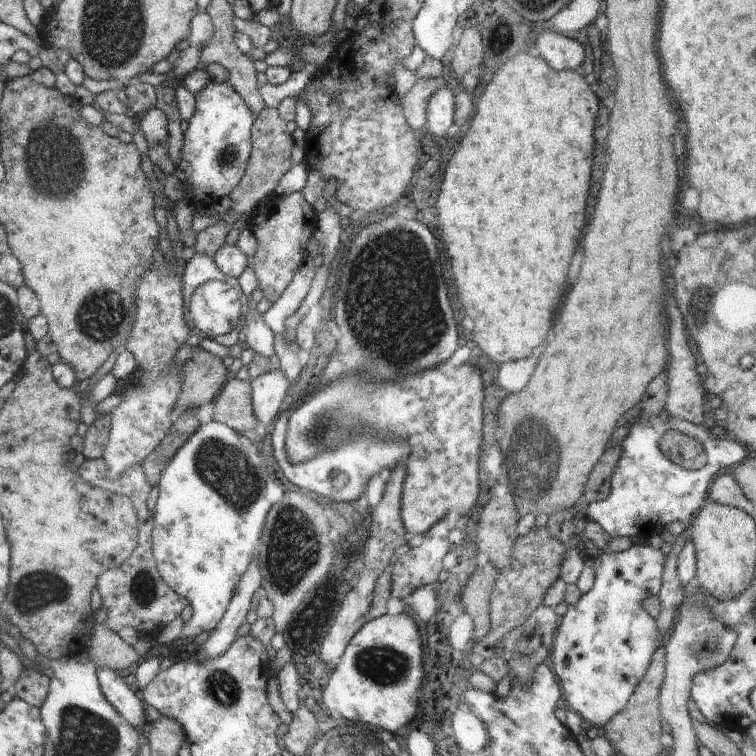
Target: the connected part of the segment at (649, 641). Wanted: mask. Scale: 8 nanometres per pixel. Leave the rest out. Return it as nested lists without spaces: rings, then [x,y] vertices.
[[[635,544],[626,551],[605,551],[594,560],[596,581],[587,593],[575,604],[568,605],[566,615],[561,618],[558,634],[552,644],[549,665],[557,677],[559,687],[566,696],[568,706],[572,707],[580,718],[590,722],[592,727],[602,729],[630,701],[636,686],[644,678],[658,644],[658,626],[656,620],[643,606],[644,600],[659,595],[665,551],[650,545]]]

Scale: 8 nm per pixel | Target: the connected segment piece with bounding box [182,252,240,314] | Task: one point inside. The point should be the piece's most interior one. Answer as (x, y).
(200, 269)

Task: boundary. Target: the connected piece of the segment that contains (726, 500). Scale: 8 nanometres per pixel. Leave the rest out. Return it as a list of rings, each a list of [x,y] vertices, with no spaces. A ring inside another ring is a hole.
[[[721,472],[710,484],[707,497],[709,500],[712,500],[712,502],[738,508],[748,515],[752,514],[752,510],[755,508],[755,506],[744,497],[734,476],[724,472]]]

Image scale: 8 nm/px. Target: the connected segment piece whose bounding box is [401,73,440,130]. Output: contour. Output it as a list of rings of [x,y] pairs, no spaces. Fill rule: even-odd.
[[[434,73],[431,78],[418,78],[405,95],[404,102],[401,104],[403,116],[414,130],[420,130],[428,123],[427,106],[429,99],[440,88],[437,79],[437,73]]]

